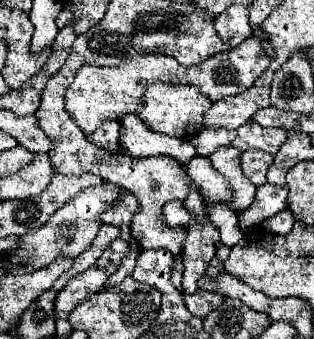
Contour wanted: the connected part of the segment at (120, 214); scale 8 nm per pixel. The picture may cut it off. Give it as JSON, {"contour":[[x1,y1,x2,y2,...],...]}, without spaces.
{"contour":[[122,189,122,197,114,201,114,209,108,209,106,213,102,213,102,223,118,225,122,229,122,237,130,239,130,217,136,211,138,211,136,197,128,189]]}

